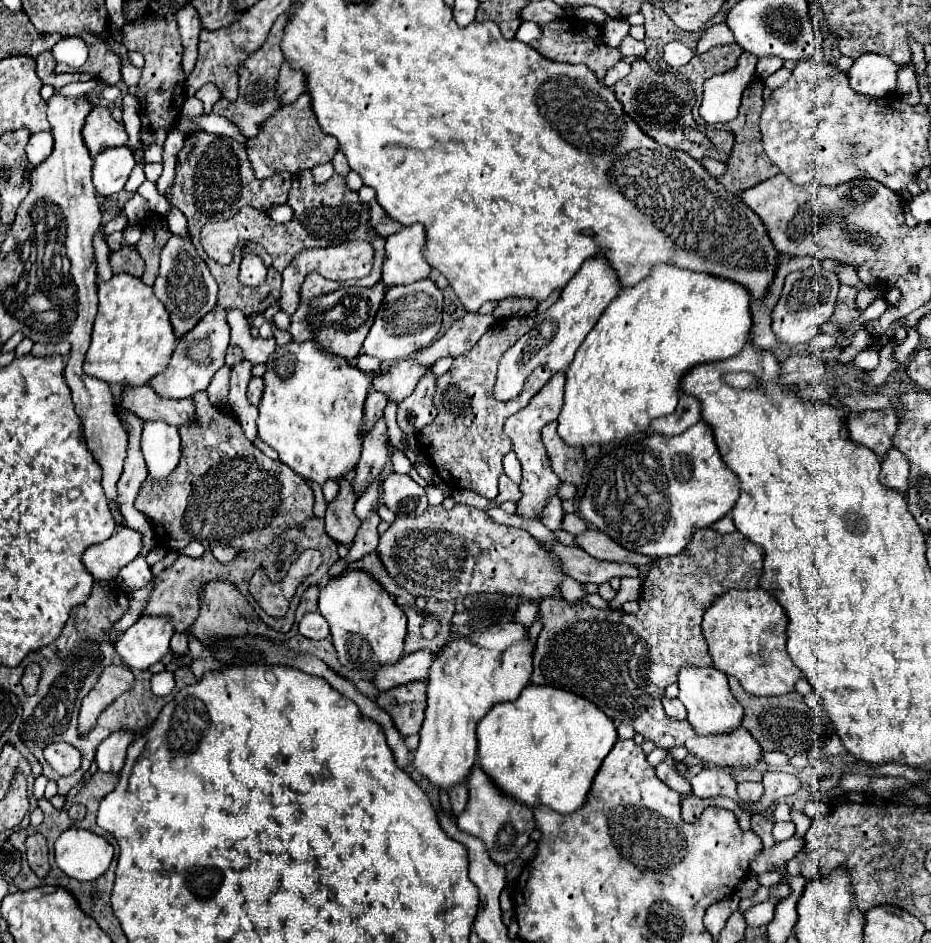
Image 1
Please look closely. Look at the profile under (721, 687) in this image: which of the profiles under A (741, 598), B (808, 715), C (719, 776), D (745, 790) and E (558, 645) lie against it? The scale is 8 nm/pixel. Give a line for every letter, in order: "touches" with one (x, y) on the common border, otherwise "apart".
A: touches (720, 670)
B: touches (735, 699)
C: apart
D: apart
E: touches (708, 734)

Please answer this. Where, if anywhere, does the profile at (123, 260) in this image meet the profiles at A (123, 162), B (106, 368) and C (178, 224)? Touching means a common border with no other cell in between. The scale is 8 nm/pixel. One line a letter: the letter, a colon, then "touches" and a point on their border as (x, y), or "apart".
A: apart
B: touches (128, 273)
C: apart

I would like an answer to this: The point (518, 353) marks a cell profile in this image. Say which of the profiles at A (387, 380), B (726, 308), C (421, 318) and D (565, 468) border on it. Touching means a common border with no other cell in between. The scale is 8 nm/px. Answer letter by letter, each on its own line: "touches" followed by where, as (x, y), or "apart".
A: apart
B: touches (591, 329)
C: apart
D: apart

